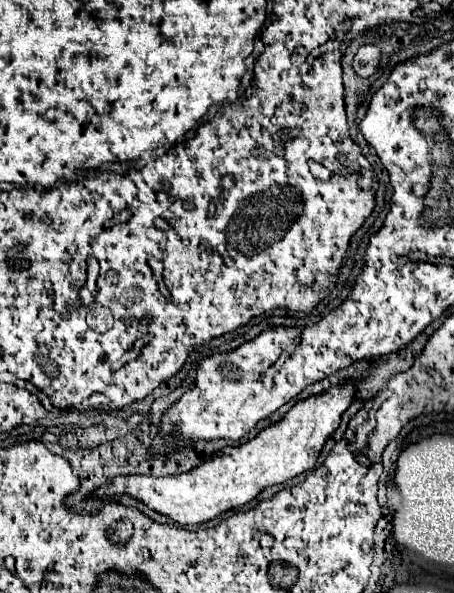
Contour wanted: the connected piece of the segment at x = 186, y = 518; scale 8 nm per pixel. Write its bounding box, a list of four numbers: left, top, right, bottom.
[94,385,352,525]

